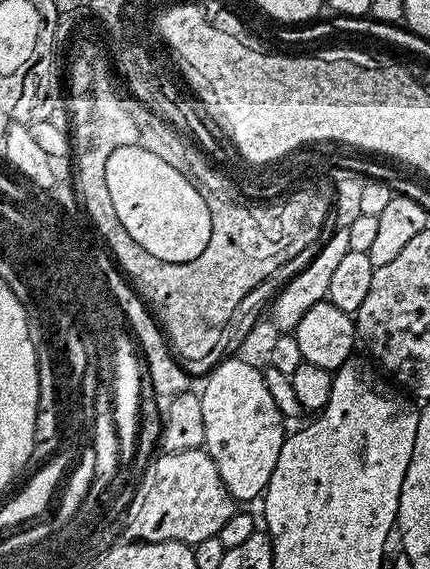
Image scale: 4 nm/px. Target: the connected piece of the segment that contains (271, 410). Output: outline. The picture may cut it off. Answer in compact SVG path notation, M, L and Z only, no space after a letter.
M225 358L207 372L204 391L199 392L202 422L206 424L204 447L233 499L259 500L268 487L274 465L278 465L278 453L282 453L286 438L286 420L278 405L274 405L270 389L266 389L263 370L244 359L232 358Z

